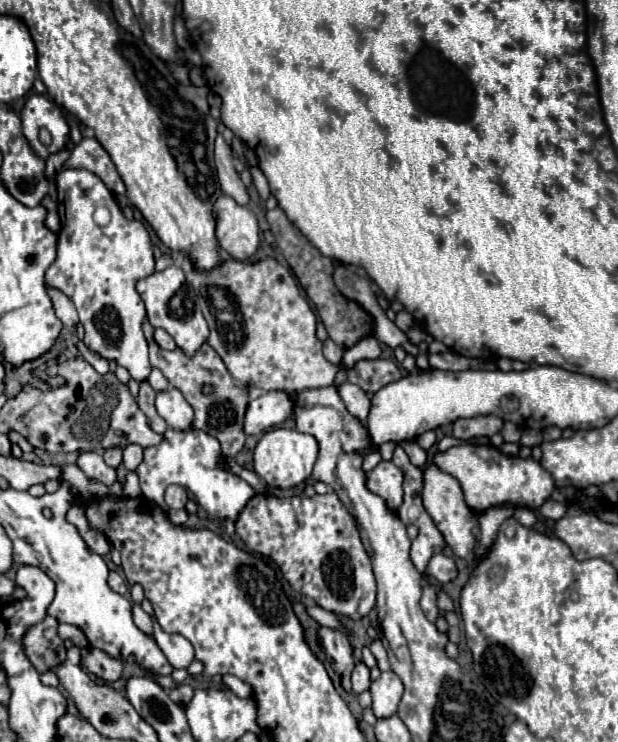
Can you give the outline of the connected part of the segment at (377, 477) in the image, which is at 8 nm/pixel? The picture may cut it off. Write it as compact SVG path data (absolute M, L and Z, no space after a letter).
M381 460L369 474L367 484L375 494L379 494L391 510L397 510L403 500L403 472L389 460Z

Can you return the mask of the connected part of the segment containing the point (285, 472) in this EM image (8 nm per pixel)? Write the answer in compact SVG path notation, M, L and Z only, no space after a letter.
M273 428L263 434L255 448L255 458L253 458L253 468L255 472L269 484L277 488L293 488L305 482L311 476L313 464L317 460L317 440L311 434L303 434L297 430L287 430L287 428Z

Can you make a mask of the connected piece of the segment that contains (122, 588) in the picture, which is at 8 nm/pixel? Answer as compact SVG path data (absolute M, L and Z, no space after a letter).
M117 570L109 572L109 586L111 586L115 592L119 592L119 594L125 594L125 592L129 590L127 580L125 580L125 578L123 578L123 574L121 574L121 572L117 572Z

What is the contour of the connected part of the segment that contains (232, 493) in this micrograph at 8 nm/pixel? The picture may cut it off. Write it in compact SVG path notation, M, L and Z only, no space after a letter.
M167 428L163 434L163 440L157 446L151 446L145 450L145 458L137 468L137 475L140 482L142 494L155 502L161 510L167 510L163 494L169 484L179 484L187 488L189 492L195 494L199 506L213 518L219 520L237 520L239 512L245 508L247 500L255 496L255 490L237 474L219 468L223 454L221 454L221 444L215 440L215 436L199 430L189 430L189 432L175 432Z

